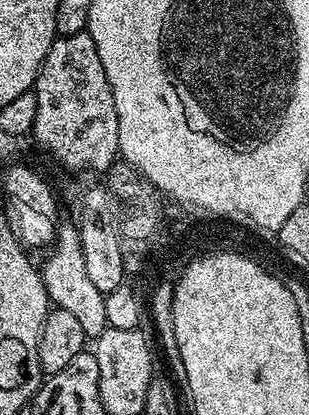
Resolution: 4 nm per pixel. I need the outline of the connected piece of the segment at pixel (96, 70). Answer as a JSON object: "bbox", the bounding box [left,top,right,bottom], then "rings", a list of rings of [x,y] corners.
{"bbox":[32,31,119,174],"rings":[[[89,31],[71,36],[58,36],[52,42],[42,63],[42,69],[34,80],[36,94],[36,122],[32,133],[35,140],[52,159],[63,164],[70,172],[100,172],[106,174],[119,159],[118,115],[112,90],[108,86],[108,74],[100,63],[96,42],[92,42]]]}

